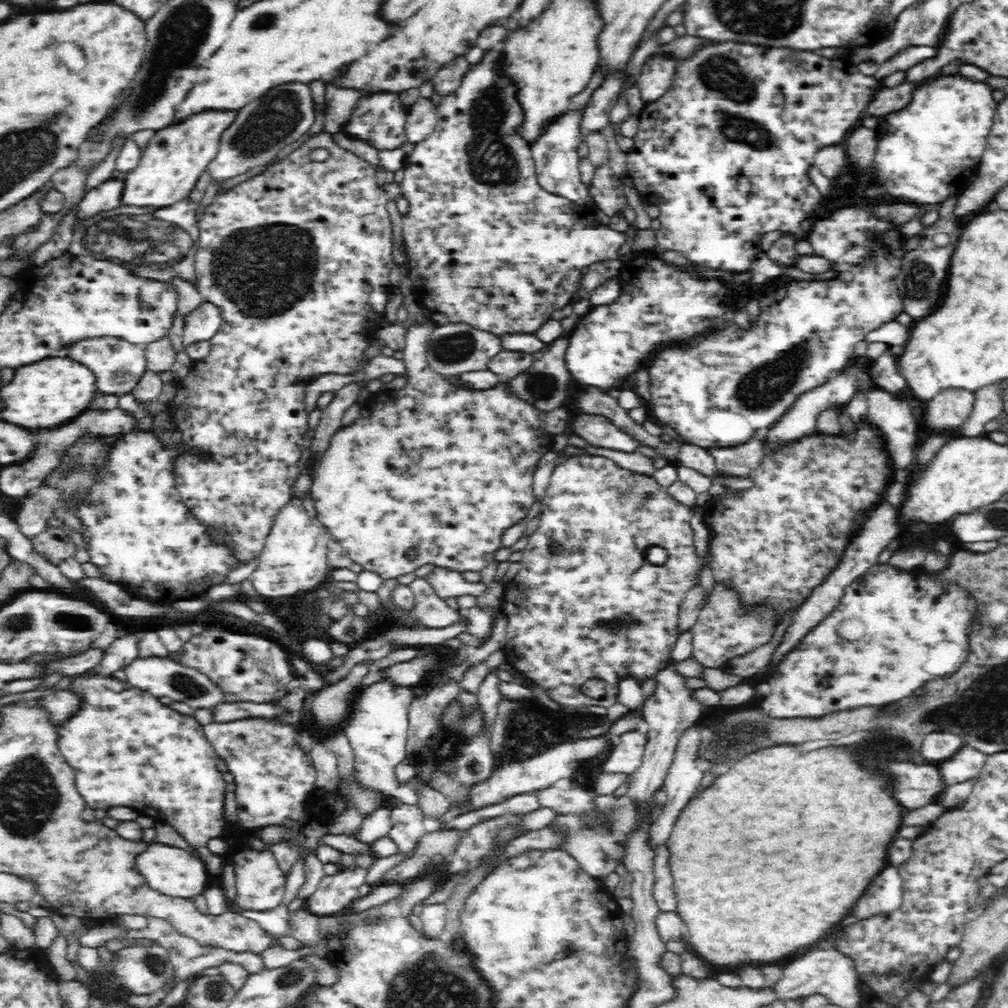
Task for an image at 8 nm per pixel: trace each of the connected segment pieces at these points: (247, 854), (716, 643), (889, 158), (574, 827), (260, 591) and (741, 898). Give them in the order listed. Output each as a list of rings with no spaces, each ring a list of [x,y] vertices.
[[[247,847],[231,857],[237,882],[235,898],[231,904],[244,911],[258,912],[280,907],[285,900],[287,877],[280,870],[270,850],[257,851]]]
[[[716,582],[692,628],[691,657],[705,668],[726,668],[728,660],[770,644],[780,621],[780,611],[774,605],[766,601],[746,605],[740,591],[728,583]]]
[[[962,74],[926,80],[912,92],[906,108],[880,119],[874,174],[864,196],[924,206],[960,196],[978,172],[996,108],[994,88],[986,82],[974,82]]]
[[[628,793],[616,795],[596,794],[593,796],[593,809],[583,813],[557,813],[554,820],[548,825],[552,833],[560,833],[562,842],[558,849],[562,850],[582,867],[582,870],[590,876],[600,879],[615,873],[616,868],[622,864],[622,860],[628,855],[628,842],[631,835],[647,820],[654,822],[657,816],[663,812],[662,806],[654,799],[645,804],[632,799]]]
[[[298,498],[289,500],[289,503],[280,509],[258,557],[258,566],[251,575],[257,596],[294,596],[298,592],[313,591],[330,580],[333,569],[328,564],[328,548],[324,542],[312,544],[314,540],[318,540],[318,536],[322,536],[322,527],[314,524],[314,518],[308,516],[304,504]]]
[[[774,745],[773,747],[760,748],[730,764],[732,768],[725,774],[720,774],[712,784],[702,792],[691,797],[687,805],[681,810],[674,831],[665,846],[670,853],[668,866],[674,876],[674,894],[676,894],[675,911],[687,926],[685,941],[690,951],[702,958],[702,961],[716,966],[746,967],[747,965],[774,964],[790,954],[802,952],[822,940],[828,932],[834,932],[836,924],[846,918],[854,902],[864,894],[872,878],[884,868],[886,846],[892,840],[890,836],[896,834],[900,826],[900,806],[890,798],[884,788],[884,780],[880,774],[868,772],[858,764],[854,756],[858,746],[850,748],[818,748],[818,750],[798,750],[792,745]]]

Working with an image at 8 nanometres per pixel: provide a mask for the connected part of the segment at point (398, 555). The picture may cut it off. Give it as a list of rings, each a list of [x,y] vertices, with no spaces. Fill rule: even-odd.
[[[412,321],[405,323],[406,326],[406,347],[403,362],[406,364],[405,374],[407,384],[394,392],[392,402],[386,402],[386,422],[378,418],[374,412],[376,408],[370,404],[362,408],[360,418],[351,425],[342,427],[334,436],[330,438],[328,450],[324,452],[322,460],[316,466],[315,480],[311,487],[311,497],[314,500],[318,518],[322,521],[327,532],[332,535],[340,546],[348,552],[348,556],[354,563],[363,567],[363,570],[376,572],[382,579],[404,576],[414,572],[416,568],[424,564],[434,564],[434,566],[457,569],[461,573],[464,571],[479,572],[488,568],[496,556],[494,552],[502,546],[502,536],[508,528],[521,521],[536,500],[533,490],[534,469],[542,453],[553,448],[554,436],[546,428],[546,413],[538,411],[534,406],[518,400],[517,396],[505,391],[506,383],[490,390],[477,390],[458,385],[452,385],[443,375],[433,372],[427,362],[427,345],[432,338],[432,332],[436,330],[437,324],[428,321]],[[414,548],[416,558],[410,560],[406,557],[406,550]]]

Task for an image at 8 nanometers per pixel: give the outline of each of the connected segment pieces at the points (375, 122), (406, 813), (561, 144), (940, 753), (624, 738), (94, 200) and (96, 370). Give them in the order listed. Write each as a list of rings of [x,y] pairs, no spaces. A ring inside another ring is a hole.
[[[378,94],[362,98],[358,108],[352,112],[352,120],[346,122],[342,131],[352,139],[357,138],[379,151],[399,149],[402,144],[409,142],[405,133],[405,124],[409,108],[402,104],[400,96],[394,94]]]
[[[402,804],[391,809],[392,826],[388,837],[396,844],[398,853],[414,857],[422,838],[427,834],[424,813],[417,805]]]
[[[583,109],[568,111],[554,120],[542,132],[542,136],[536,140],[536,143],[530,145],[530,149],[535,164],[537,183],[546,192],[557,194],[591,209],[592,198],[589,189],[580,179],[578,169],[578,164],[580,164],[578,148],[582,142],[579,129],[582,111]]]
[[[930,732],[922,739],[918,754],[924,760],[945,760],[964,746],[963,738],[951,732]]]
[[[636,730],[621,734],[612,743],[606,759],[600,763],[602,772],[606,772],[606,774],[634,774],[642,764],[646,743],[646,735]]]
[[[112,178],[86,192],[78,203],[75,226],[82,226],[86,220],[98,216],[100,212],[108,212],[120,206],[120,197],[123,191],[123,181]]]
[[[115,336],[84,337],[64,348],[64,356],[90,368],[96,376],[96,388],[104,394],[128,394],[147,372],[145,348],[143,345],[131,344]]]

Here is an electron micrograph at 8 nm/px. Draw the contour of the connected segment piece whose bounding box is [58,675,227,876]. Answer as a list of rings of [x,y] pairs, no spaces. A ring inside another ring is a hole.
[[[78,675],[74,676],[69,688],[82,695],[84,706],[78,714],[58,725],[58,747],[76,771],[77,789],[87,806],[100,812],[107,812],[108,809],[118,806],[135,810],[152,808],[152,813],[160,810],[156,814],[160,814],[162,810],[176,810],[178,818],[184,818],[184,822],[188,822],[188,836],[185,840],[200,851],[200,860],[205,864],[208,874],[220,876],[221,870],[227,864],[226,858],[213,854],[207,846],[211,839],[222,838],[226,834],[223,804],[227,783],[216,766],[218,757],[205,737],[203,726],[195,717],[180,714],[150,693],[114,677]]]

